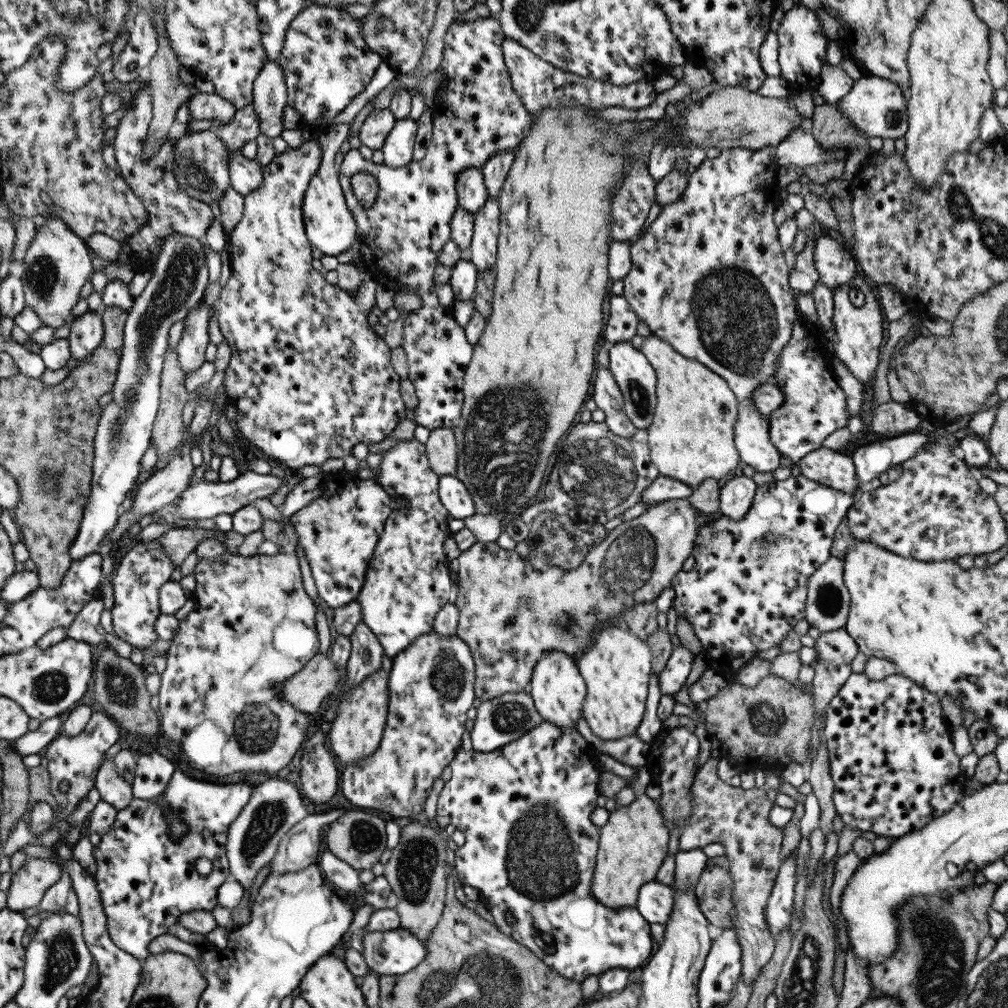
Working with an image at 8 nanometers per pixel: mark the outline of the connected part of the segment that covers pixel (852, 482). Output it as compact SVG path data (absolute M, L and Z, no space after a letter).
M822 446L802 457L795 464L795 469L810 481L842 492L854 493L854 496L860 494L856 492L858 478L853 457L838 450Z

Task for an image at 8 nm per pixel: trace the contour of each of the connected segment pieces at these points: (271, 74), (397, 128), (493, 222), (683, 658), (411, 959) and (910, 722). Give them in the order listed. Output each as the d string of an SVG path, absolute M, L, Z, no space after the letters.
M266 60L262 71L253 83L253 102L260 122L260 132L276 138L284 132L282 116L288 105L287 86L282 68L277 62Z
M408 117L397 120L381 148L383 163L391 168L407 166L412 161L416 135L417 124L414 119Z
M498 198L486 200L486 204L473 217L473 236L470 244L470 261L482 270L493 270L497 260L497 242L500 226Z
M682 645L673 649L668 663L658 676L661 694L676 694L680 691L688 680L694 659L695 655Z
M401 926L384 932L366 932L363 947L366 964L379 976L406 974L428 953L427 944Z
M896 672L882 680L870 680L864 673L852 673L838 694L829 702L826 708L826 724L824 724L824 737L828 743L828 755L830 755L830 775L834 781L834 808L836 814L841 816L844 825L859 828L862 831L870 830L875 832L876 836L898 838L912 830L924 828L930 820L948 812L956 802L963 798L968 779L960 770L960 758L954 750L951 732L943 715L941 699L936 694L928 692L926 688L914 684L910 678Z

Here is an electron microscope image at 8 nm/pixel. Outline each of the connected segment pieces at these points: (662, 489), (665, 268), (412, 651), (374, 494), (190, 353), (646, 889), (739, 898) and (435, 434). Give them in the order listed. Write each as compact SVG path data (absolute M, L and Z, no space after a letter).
M660 475L650 484L648 490L642 491L641 501L648 508L649 506L654 506L654 504L666 502L666 500L687 499L692 493L693 488L690 488L688 484L684 484L682 480Z
M770 145L761 149L751 149L748 147L722 149L718 157L712 159L706 158L700 167L692 169L683 195L676 202L666 204L647 230L630 242L632 268L622 279L622 282L624 282L624 298L630 303L639 319L646 322L649 326L651 334L665 340L676 352L680 352L682 356L698 360L700 364L704 364L706 368L718 373L718 376L726 380L728 386L736 395L736 407L738 407L738 420L734 424L734 444L738 449L741 462L752 466L755 472L774 472L776 468L780 467L782 455L770 440L770 434L768 434L768 427L770 427L768 426L768 417L762 416L752 406L752 391L774 378L776 367L778 367L778 357L780 357L784 345L792 337L794 323L798 319L799 314L794 292L790 288L790 269L788 268L788 264L786 264L786 260L784 260L784 250L782 245L780 245L780 241L778 241L777 227L772 218L774 212L776 212L776 208L783 204L780 198L782 188L777 182L780 167L776 163L775 154L776 149Z
M431 631L418 636L412 643L405 652L392 659L388 676L388 716L378 750L372 756L342 769L342 783L339 784L342 794L352 804L366 811L382 810L394 818L414 818L424 810L424 802L429 797L434 781L442 776L444 768L461 748L463 734L467 731L466 712L472 708L476 698L475 663L464 640L460 640L456 634L440 636Z
M366 479L342 486L342 490L332 498L317 497L290 517L299 545L306 553L318 595L330 608L346 606L360 595L366 568L392 512L392 497L376 480Z
M204 304L194 307L185 319L184 331L176 347L184 378L188 372L200 368L205 361L204 352L209 343L208 323L210 320L210 307Z
M657 879L646 882L638 892L636 910L651 924L665 925L674 910L672 888Z
M710 757L702 768L696 774L692 782L692 816L686 822L686 826L680 830L679 850L688 850L694 848L704 848L712 842L719 842L725 847L724 856L730 863L730 875L734 879L734 931L738 935L738 941L742 945L742 974L744 982L754 987L754 982L758 978L762 968L768 964L775 950L775 939L768 924L766 924L766 903L770 898L772 887L777 879L779 868L782 864L782 843L784 838L783 828L774 826L769 820L769 812L774 804L767 796L767 789L754 787L750 790L744 790L742 787L734 788L729 783L725 783L718 777L716 768L718 768L719 757Z
M436 428L430 431L425 452L430 468L439 476L455 476L458 463L458 451L454 431L448 428Z

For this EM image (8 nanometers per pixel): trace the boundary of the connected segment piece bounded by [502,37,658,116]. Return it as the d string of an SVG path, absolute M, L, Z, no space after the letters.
M505 37L502 44L502 51L506 67L509 69L512 87L521 97L524 107L532 116L543 112L548 106L586 106L606 110L611 107L620 107L638 111L649 107L657 97L657 90L652 84L645 81L636 81L625 85L614 85L612 82L585 78L566 70L561 70L546 62L528 48L518 44L514 40Z

